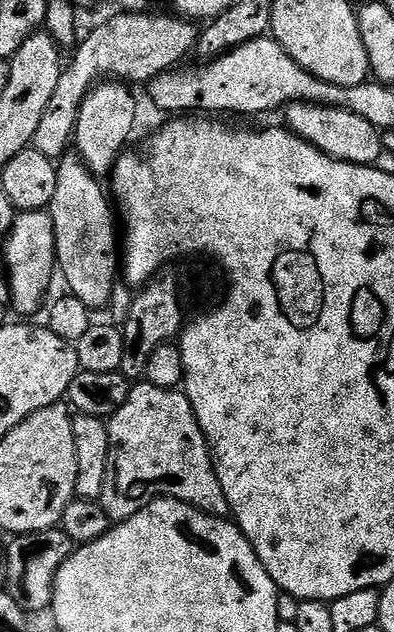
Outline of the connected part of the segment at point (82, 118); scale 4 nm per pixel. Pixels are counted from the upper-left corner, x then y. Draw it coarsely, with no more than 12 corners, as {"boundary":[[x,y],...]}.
{"boundary":[[107,79],[89,90],[73,149],[110,174],[135,129],[135,97]]}

